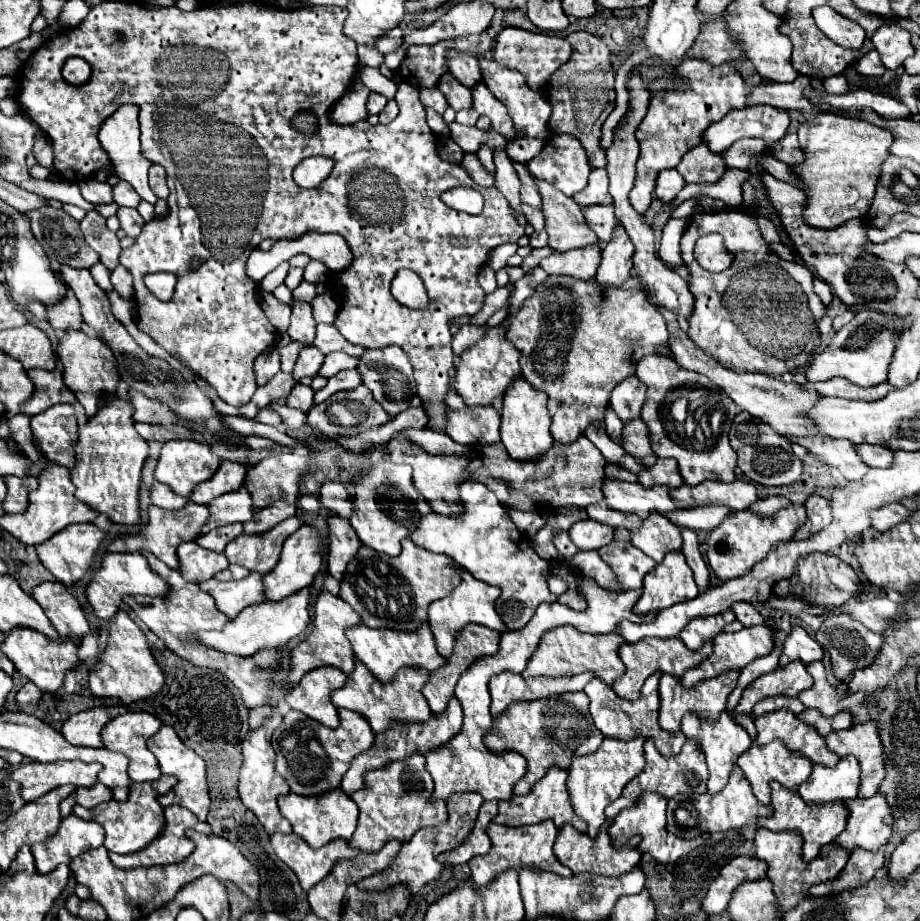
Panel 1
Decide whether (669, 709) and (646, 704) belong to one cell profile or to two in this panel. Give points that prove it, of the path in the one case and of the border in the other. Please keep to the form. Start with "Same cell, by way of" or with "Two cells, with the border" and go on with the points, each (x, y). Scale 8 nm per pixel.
Two cells, with the border (661, 674), (658, 684), (660, 701), (660, 704), (658, 704), (659, 725), (663, 731), (666, 731), (666, 734), (677, 734), (680, 730)

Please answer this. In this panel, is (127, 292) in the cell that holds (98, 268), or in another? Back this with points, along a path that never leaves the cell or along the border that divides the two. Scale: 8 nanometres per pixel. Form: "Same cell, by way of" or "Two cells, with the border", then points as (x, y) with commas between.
Two cells, with the border (111, 271), (110, 280), (113, 284), (114, 290)

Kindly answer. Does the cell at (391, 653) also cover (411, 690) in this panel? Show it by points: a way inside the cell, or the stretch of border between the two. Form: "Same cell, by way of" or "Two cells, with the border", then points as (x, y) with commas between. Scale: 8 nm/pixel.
Two cells, with the border (372, 675), (378, 682), (384, 685), (393, 682), (395, 675), (404, 669), (424, 670), (426, 674), (429, 674)

